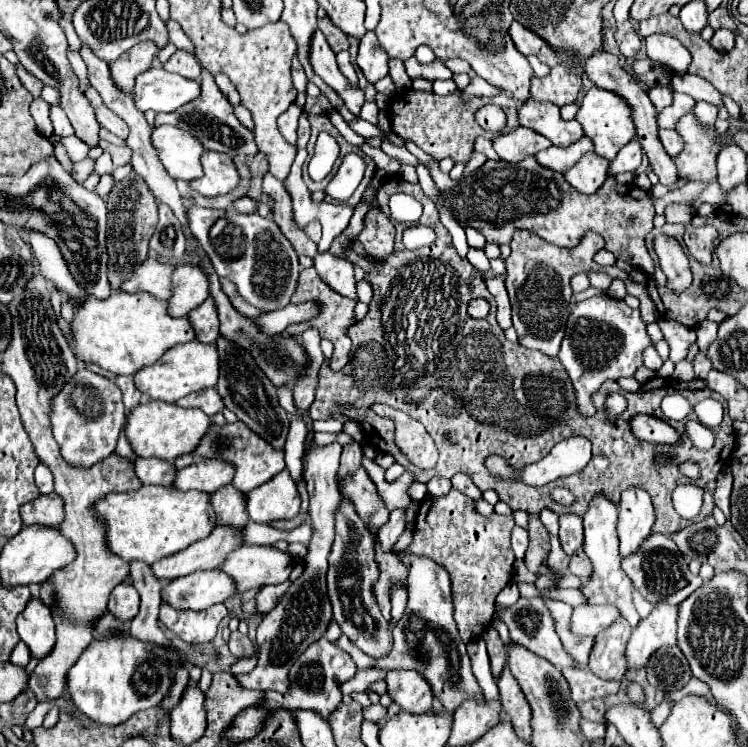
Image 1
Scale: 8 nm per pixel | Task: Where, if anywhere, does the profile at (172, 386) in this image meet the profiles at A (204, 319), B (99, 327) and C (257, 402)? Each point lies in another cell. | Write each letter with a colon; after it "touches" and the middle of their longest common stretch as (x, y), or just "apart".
A: touches (204, 342)
B: touches (162, 354)
C: touches (219, 364)

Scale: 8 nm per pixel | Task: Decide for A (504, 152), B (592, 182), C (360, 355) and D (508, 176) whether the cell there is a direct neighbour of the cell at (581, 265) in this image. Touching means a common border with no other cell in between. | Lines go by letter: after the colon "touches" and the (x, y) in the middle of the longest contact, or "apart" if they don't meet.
A: apart
B: apart
C: touches (537, 350)
D: touches (558, 244)

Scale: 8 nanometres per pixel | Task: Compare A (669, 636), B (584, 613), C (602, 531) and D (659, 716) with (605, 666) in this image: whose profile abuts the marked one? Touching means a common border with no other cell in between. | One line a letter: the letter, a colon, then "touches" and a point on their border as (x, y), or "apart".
A: touches (625, 650)
B: touches (607, 627)
C: touches (627, 621)
D: apart

